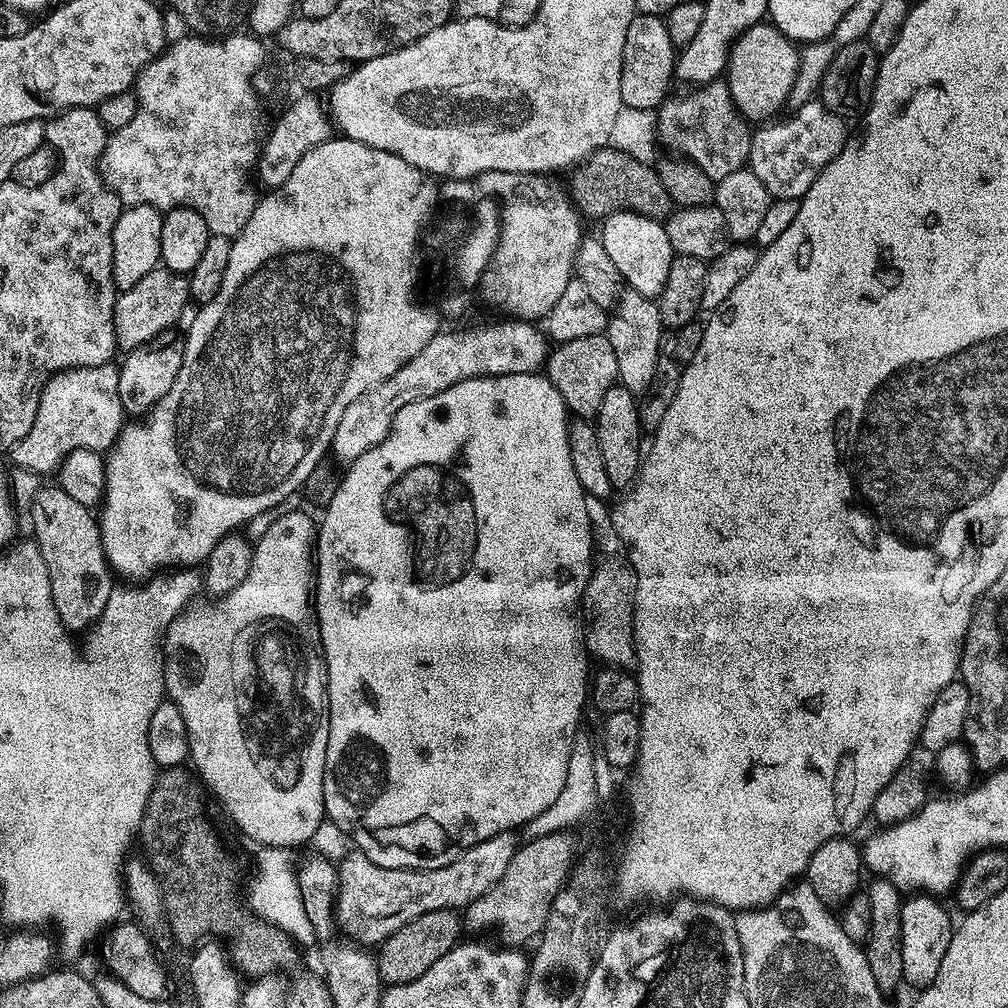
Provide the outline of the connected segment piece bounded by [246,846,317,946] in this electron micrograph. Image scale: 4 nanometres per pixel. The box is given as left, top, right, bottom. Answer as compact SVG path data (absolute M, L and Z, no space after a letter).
M260 846L256 852L256 878L252 882L252 893L247 893L246 900L251 911L262 920L278 926L297 945L317 943L316 931L306 916L302 880L298 875L298 868L292 865L293 853L286 848L269 848Z

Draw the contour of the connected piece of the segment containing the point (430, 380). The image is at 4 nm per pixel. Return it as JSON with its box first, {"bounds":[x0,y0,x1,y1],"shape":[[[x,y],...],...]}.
{"bounds":[331,318,550,462],"shape":[[[515,318],[501,319],[501,324],[480,324],[477,328],[457,327],[457,332],[437,331],[434,338],[430,338],[430,342],[426,342],[426,346],[422,346],[422,350],[418,350],[418,354],[414,354],[414,358],[410,358],[410,362],[406,362],[406,366],[402,366],[394,374],[390,374],[390,378],[386,378],[382,383],[375,384],[370,390],[366,390],[358,398],[354,398],[354,402],[350,402],[350,406],[346,406],[346,414],[342,414],[342,422],[338,422],[338,430],[332,439],[331,449],[342,456],[346,462],[351,462],[359,458],[362,454],[366,454],[366,450],[370,450],[374,445],[380,444],[382,438],[386,438],[386,434],[390,430],[390,426],[394,422],[394,418],[398,414],[398,410],[402,410],[402,406],[410,406],[410,402],[418,402],[422,398],[430,398],[434,394],[438,394],[442,390],[446,390],[450,386],[454,386],[463,380],[477,380],[483,376],[509,376],[510,374],[530,374],[531,372],[539,373],[545,367],[546,361],[550,355],[550,341],[543,331],[535,323],[526,320],[517,320]]]}

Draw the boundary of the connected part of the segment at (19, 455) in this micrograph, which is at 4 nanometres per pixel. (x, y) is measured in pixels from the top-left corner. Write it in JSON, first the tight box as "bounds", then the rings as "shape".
{"bounds":[10,363,126,474],"shape":[[[115,363],[94,366],[93,368],[66,368],[62,372],[49,376],[40,390],[38,414],[34,414],[34,426],[30,426],[30,434],[22,438],[10,450],[12,464],[17,468],[25,468],[31,472],[47,474],[55,473],[60,463],[74,450],[94,450],[104,454],[111,449],[120,437],[120,429],[126,423],[126,413],[118,398],[118,378],[120,369]]]}

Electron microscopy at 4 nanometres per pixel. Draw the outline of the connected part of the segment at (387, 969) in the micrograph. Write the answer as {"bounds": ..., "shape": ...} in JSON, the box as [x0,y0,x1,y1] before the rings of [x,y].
{"bounds":[374,908,462,985],"shape":[[[451,908],[434,910],[414,918],[406,926],[394,930],[385,940],[381,940],[374,959],[378,966],[378,974],[385,985],[414,982],[414,978],[422,978],[438,958],[442,958],[461,939],[462,920]]]}

